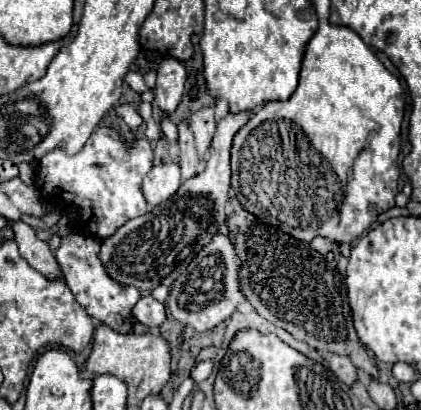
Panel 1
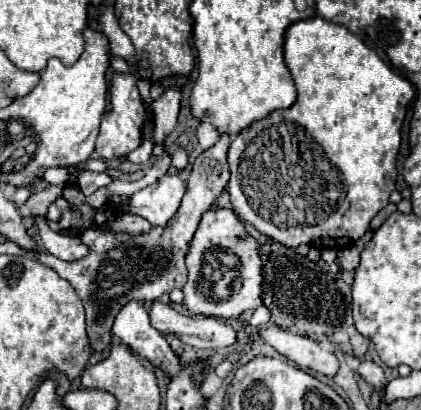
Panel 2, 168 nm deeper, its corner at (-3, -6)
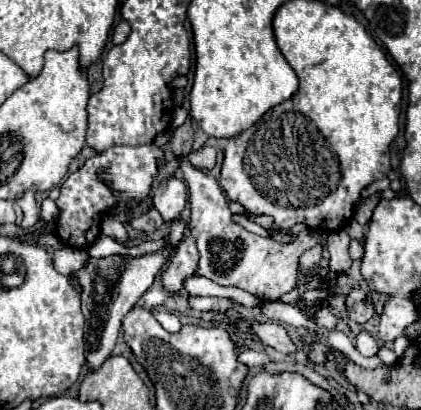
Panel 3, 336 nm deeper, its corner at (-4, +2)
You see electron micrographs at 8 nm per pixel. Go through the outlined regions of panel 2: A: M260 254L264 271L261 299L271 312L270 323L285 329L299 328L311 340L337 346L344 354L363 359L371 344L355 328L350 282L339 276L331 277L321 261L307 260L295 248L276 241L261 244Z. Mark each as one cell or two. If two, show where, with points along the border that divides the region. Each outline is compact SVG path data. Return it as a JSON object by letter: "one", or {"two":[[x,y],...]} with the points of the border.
{"A":"one"}

